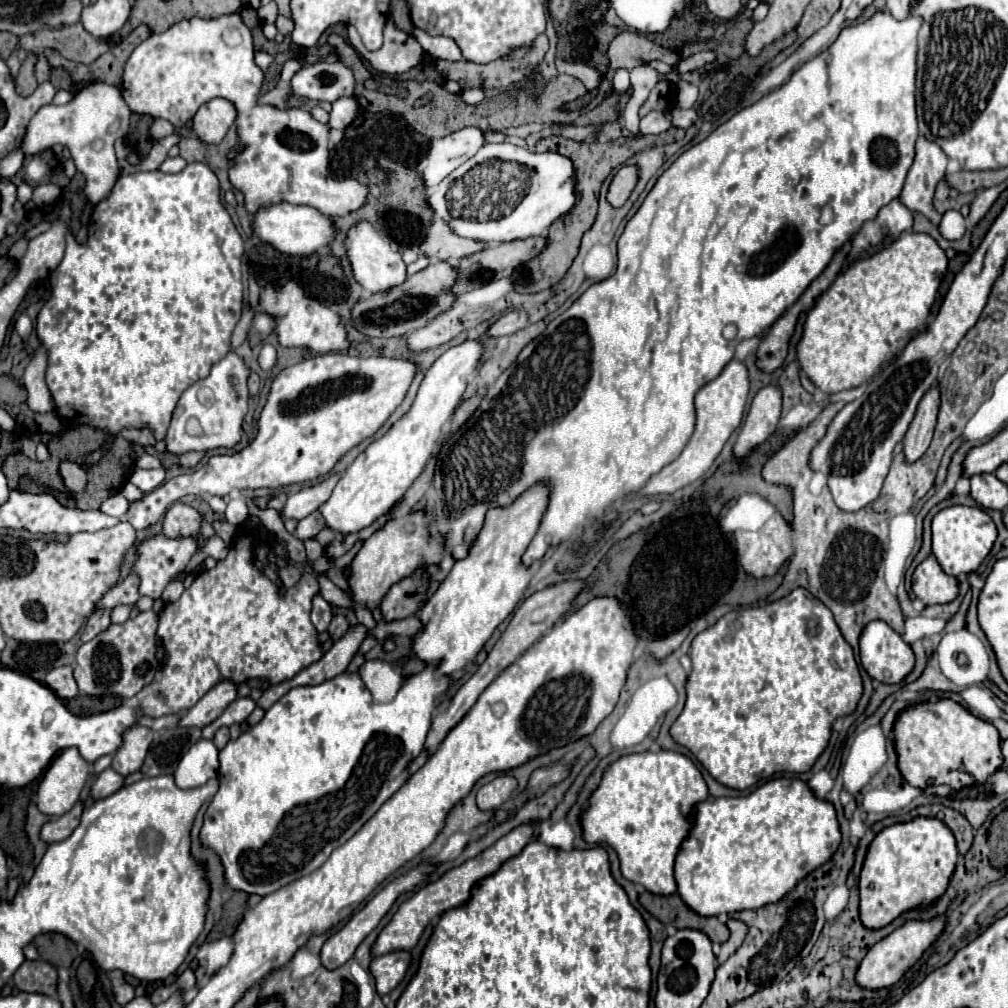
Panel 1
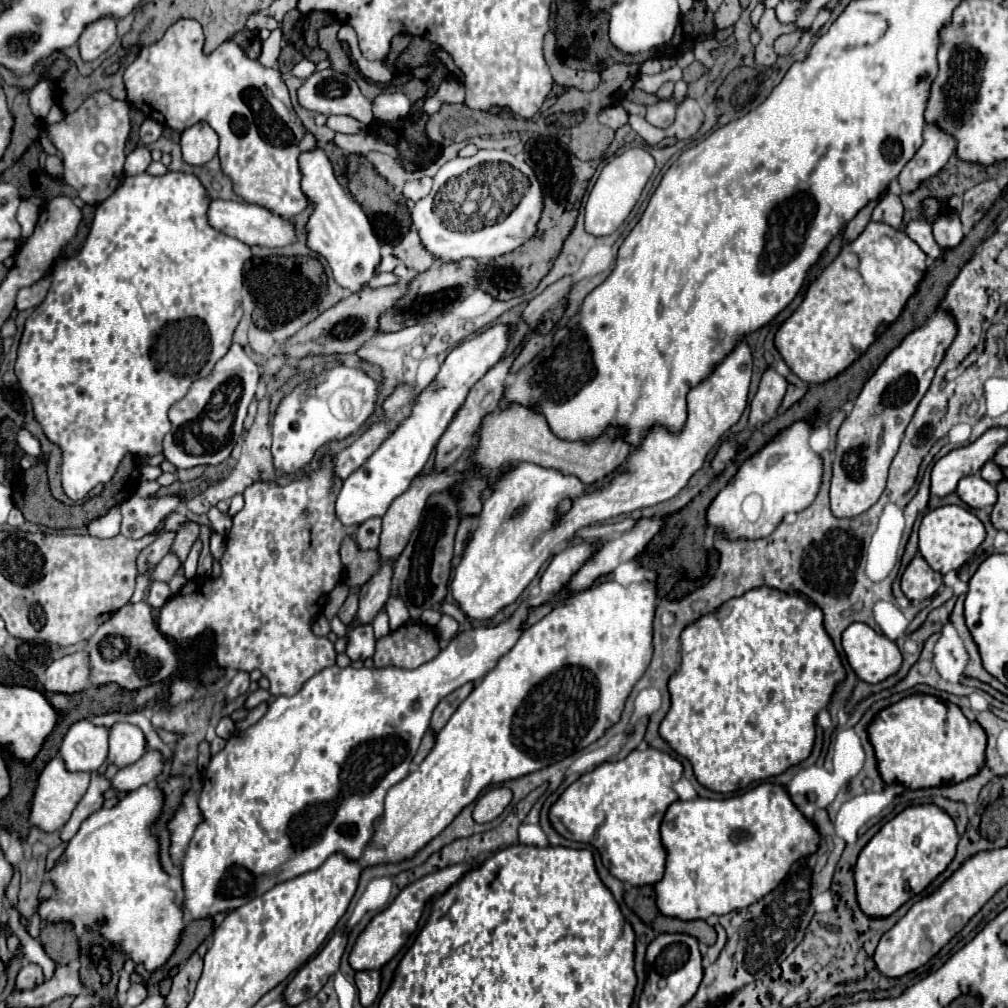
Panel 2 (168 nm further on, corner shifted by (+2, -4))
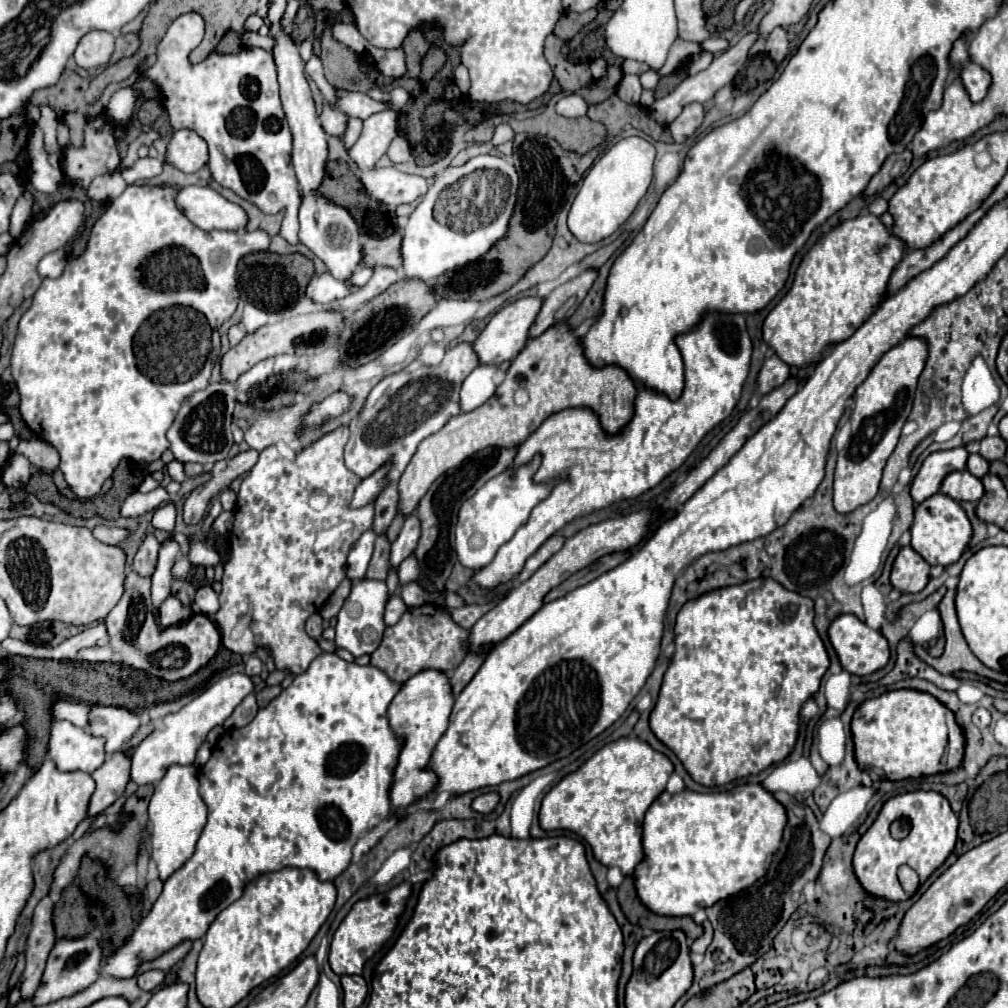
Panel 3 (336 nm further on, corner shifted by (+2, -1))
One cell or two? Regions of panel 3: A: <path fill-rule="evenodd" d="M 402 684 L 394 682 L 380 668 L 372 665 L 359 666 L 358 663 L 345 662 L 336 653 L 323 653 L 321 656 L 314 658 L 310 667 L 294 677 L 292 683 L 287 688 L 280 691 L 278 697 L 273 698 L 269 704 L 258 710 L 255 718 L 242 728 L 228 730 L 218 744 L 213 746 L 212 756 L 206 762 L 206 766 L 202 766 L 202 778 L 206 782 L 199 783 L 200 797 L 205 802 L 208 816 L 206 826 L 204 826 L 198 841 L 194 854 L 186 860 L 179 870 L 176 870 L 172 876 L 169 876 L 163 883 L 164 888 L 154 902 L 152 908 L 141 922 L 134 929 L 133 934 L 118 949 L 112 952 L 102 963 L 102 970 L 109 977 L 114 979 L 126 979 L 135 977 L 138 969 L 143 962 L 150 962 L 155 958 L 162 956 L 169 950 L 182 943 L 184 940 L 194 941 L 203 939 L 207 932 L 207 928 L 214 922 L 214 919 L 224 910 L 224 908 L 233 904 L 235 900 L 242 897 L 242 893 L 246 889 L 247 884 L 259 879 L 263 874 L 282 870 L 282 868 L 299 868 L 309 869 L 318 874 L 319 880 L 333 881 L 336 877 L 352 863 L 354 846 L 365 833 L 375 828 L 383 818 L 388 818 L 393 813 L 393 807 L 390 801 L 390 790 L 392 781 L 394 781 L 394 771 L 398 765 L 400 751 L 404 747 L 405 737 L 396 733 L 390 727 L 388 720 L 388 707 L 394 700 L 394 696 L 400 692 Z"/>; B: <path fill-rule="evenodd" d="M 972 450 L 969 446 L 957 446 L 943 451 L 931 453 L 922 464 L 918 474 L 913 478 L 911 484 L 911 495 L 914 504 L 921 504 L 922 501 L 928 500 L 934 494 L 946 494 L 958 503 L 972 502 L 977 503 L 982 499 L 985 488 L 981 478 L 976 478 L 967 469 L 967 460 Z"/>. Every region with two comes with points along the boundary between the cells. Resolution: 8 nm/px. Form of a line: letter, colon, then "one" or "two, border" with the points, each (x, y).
A: one
B: two, border (967, 469), (953, 470), (941, 482), (940, 492)

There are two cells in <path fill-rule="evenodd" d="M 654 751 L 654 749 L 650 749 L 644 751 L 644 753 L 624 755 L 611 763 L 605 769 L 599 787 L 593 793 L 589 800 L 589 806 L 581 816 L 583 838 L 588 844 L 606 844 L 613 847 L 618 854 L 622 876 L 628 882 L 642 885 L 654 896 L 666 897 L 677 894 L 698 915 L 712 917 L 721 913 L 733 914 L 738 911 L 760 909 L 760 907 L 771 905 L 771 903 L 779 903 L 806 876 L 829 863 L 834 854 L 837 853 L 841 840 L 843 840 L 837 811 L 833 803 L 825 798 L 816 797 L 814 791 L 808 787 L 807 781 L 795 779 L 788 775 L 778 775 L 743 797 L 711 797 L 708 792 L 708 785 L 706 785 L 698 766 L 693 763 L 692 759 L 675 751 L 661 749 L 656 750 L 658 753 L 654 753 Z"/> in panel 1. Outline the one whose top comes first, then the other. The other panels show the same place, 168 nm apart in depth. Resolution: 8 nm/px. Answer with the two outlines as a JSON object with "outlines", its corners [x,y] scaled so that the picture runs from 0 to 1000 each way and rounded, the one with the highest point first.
{"outlines":[[[[645,743],[639,747],[616,750],[600,763],[594,781],[585,792],[584,800],[578,805],[576,821],[578,831],[583,837],[601,837],[610,842],[617,869],[623,875],[637,878],[649,889],[661,890],[672,887],[670,855],[673,845],[688,820],[691,800],[705,789],[700,775],[687,753],[670,745],[649,745]]],[[[772,769],[737,791],[705,791],[691,800],[688,820],[670,855],[672,888],[692,908],[712,909],[773,896],[810,862],[824,854],[836,833],[826,797],[810,791],[801,775]]]]}

